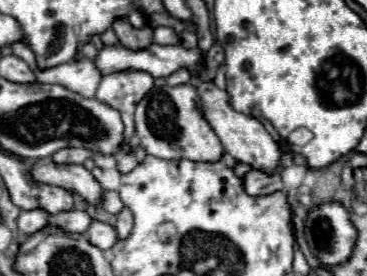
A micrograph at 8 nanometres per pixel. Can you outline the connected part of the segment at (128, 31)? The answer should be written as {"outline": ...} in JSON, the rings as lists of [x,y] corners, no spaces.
{"outline":[[[121,18],[121,22],[113,24],[113,30],[117,32],[121,44],[129,50],[145,50],[153,42],[153,28],[149,24],[145,24],[141,30],[135,30],[127,18]]]}

